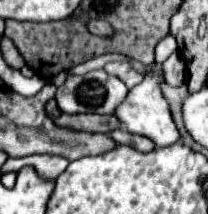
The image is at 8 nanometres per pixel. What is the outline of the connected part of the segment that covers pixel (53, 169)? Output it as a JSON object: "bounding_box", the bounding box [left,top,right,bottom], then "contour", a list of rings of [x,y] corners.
{"bounding_box":[23,154,69,180],"contour":[[[51,154],[25,156],[23,158],[23,166],[31,166],[31,164],[39,170],[39,176],[43,180],[55,180],[65,170],[65,166],[69,164],[69,160],[63,158],[63,156],[51,156]]]}

